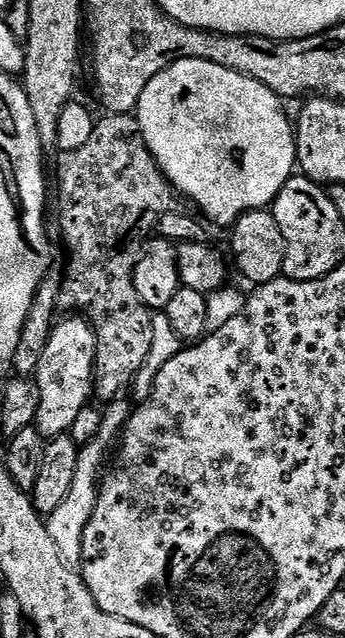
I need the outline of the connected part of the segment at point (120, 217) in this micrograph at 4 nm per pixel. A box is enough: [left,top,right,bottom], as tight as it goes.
[56,113,183,404]

